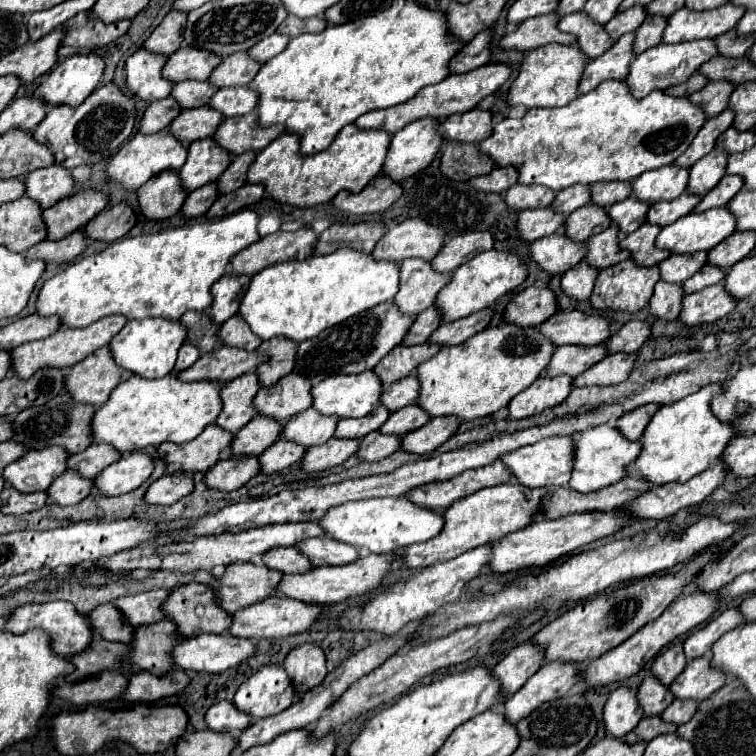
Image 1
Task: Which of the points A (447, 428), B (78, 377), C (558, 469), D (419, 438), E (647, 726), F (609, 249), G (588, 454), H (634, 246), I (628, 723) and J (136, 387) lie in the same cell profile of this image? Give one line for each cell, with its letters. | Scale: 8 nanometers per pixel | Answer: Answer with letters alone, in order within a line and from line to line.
A D
B
C
E
F
G
H
I
J

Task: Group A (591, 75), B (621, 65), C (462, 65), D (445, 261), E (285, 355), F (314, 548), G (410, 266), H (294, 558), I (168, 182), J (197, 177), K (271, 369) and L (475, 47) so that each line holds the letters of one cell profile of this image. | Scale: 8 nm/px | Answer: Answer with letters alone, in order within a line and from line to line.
A B
C L
D
E K
F
G
H
I
J

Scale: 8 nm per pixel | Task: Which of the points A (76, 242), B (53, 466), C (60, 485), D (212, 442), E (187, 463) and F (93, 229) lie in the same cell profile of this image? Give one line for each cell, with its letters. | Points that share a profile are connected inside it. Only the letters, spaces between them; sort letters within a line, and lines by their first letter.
A
B
C
D E
F

